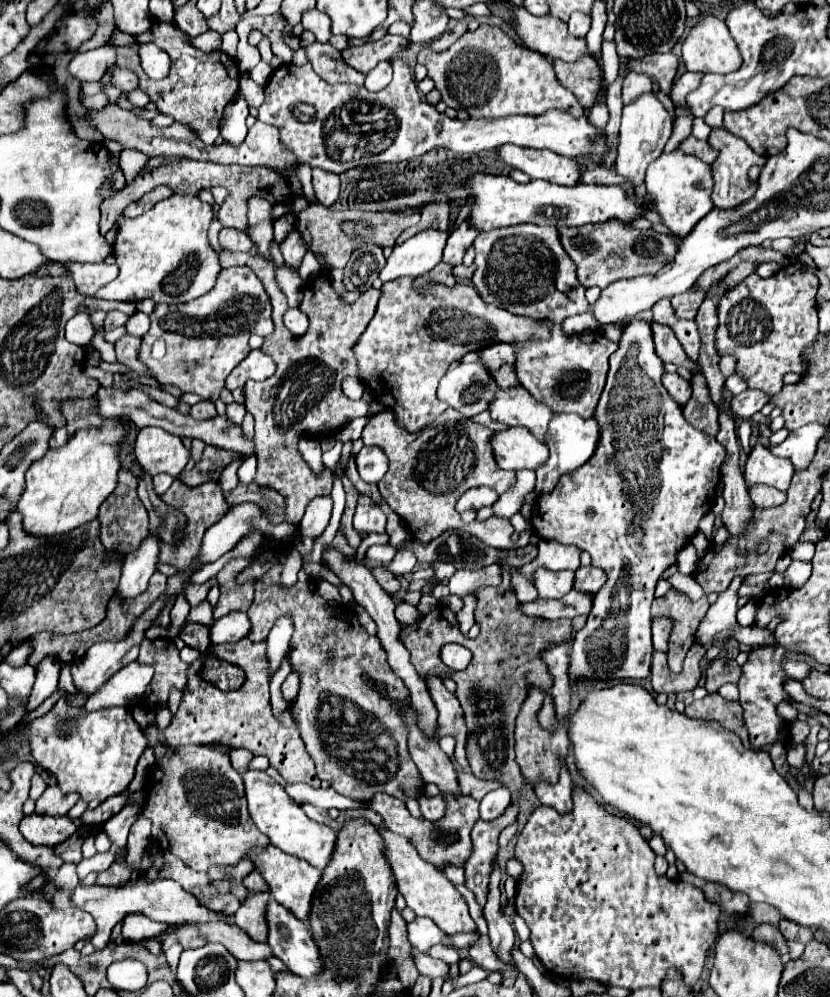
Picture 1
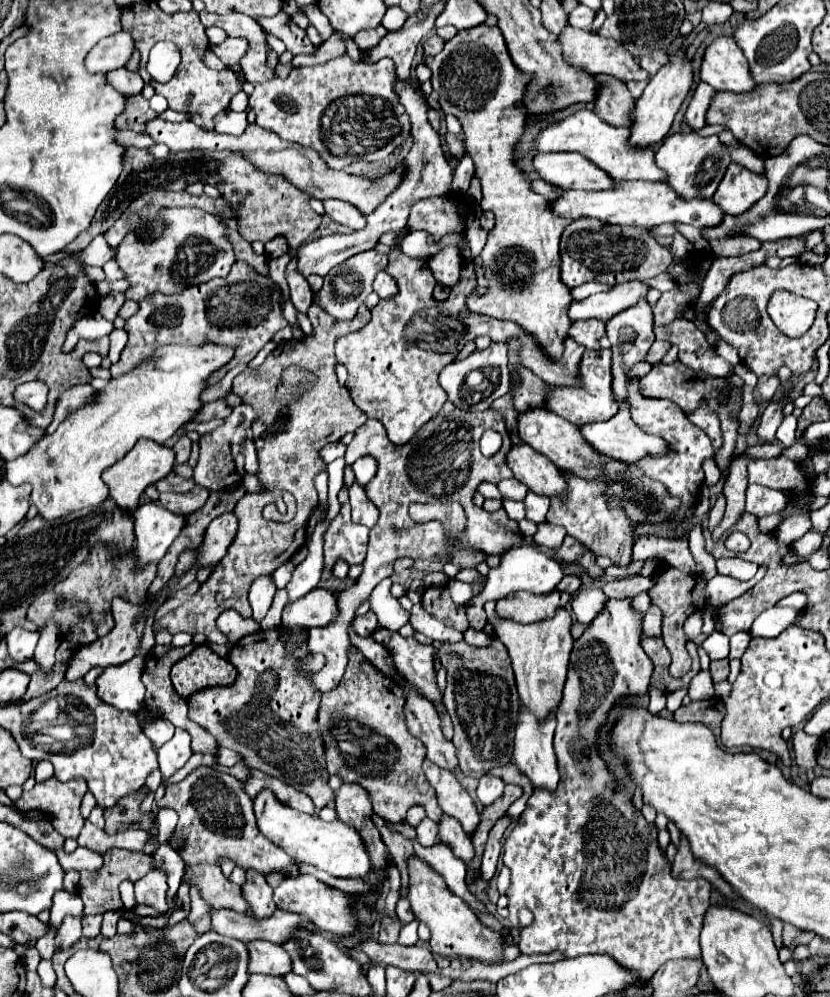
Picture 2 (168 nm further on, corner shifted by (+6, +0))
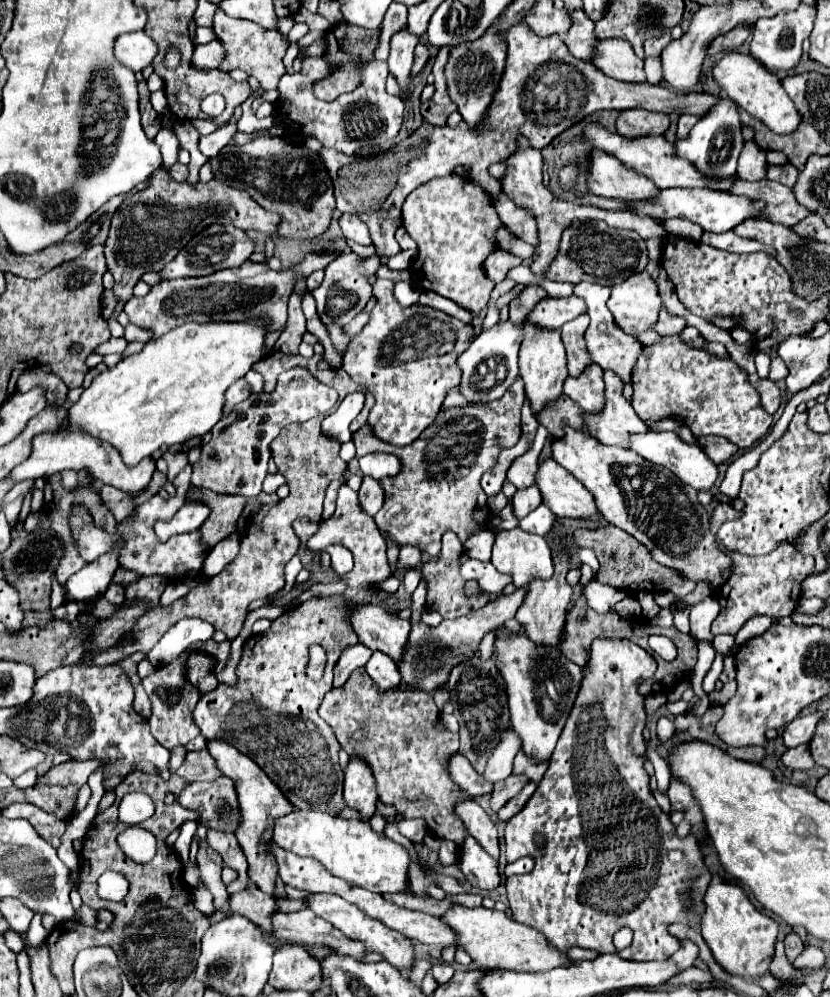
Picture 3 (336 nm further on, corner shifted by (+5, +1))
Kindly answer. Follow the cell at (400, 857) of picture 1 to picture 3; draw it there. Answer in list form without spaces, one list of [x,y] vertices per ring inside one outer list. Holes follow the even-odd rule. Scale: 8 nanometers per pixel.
[[[454,906],[448,910],[442,920],[454,928],[454,932],[460,938],[460,948],[464,948],[472,960],[482,970],[516,970],[516,972],[546,972],[558,966],[570,966],[572,960],[566,956],[566,952],[560,952],[558,948],[550,946],[546,942],[546,936],[538,930],[514,922],[514,918],[506,912],[488,910],[488,908],[464,908]]]

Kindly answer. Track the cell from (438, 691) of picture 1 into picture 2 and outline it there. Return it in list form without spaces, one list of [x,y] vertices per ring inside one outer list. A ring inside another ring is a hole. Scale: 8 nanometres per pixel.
[[[375,629],[373,639],[385,643],[385,647],[391,649],[391,653],[395,655],[397,669],[405,679],[409,679],[433,703],[441,703],[441,691],[433,669],[431,645],[421,645],[415,639],[403,639],[399,633],[389,633],[385,629]]]

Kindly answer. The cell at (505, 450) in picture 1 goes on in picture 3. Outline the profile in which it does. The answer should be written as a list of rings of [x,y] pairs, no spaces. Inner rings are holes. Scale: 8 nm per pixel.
[[[548,458],[540,462],[536,472],[536,486],[542,492],[544,504],[558,518],[582,518],[582,520],[598,520],[598,506],[594,496],[586,486],[582,486],[576,478],[568,474],[556,460]]]

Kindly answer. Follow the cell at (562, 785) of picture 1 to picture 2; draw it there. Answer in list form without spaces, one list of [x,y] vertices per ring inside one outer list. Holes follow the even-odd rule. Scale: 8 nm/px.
[[[519,711],[519,723],[515,729],[515,751],[513,751],[513,761],[517,769],[531,781],[533,789],[545,789],[545,791],[555,791],[559,783],[559,767],[557,767],[557,757],[553,749],[553,731],[555,731],[555,717],[551,715],[547,723],[537,723],[537,719],[527,713]]]

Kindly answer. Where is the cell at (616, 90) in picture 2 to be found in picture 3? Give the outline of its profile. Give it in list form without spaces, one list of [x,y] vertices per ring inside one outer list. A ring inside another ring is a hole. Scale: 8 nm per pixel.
[[[624,110],[616,120],[618,134],[626,138],[640,138],[646,134],[664,134],[668,126],[670,126],[668,114],[650,112],[650,110]]]

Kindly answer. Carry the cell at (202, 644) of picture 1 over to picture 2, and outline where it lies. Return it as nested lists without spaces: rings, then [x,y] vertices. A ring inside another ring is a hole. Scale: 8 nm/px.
[[[209,645],[195,647],[187,657],[171,669],[171,681],[181,697],[189,697],[199,689],[213,685],[233,685],[237,669],[233,663],[217,655]]]

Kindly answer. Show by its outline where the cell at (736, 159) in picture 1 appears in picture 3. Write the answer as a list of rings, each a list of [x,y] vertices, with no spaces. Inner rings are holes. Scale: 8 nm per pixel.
[[[738,178],[738,182],[734,182],[734,188],[730,192],[742,194],[750,200],[764,200],[766,210],[764,210],[762,218],[768,218],[768,220],[784,224],[784,226],[794,226],[812,214],[810,210],[806,210],[804,206],[798,204],[792,188],[782,186],[780,182],[772,182],[772,180],[746,182],[746,180]]]

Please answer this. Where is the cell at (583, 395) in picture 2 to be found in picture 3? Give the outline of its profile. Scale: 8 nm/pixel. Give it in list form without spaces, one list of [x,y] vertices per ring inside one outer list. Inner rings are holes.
[[[604,372],[606,408],[602,414],[586,414],[586,432],[608,446],[622,446],[630,450],[628,436],[644,434],[650,428],[634,412],[632,404],[622,394],[622,382],[612,372]]]

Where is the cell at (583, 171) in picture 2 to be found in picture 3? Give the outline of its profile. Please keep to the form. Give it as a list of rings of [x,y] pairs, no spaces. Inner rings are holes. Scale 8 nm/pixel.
[[[604,150],[592,152],[592,168],[588,186],[596,196],[618,198],[626,202],[650,200],[660,194],[660,188],[650,182],[644,174],[634,174],[634,170],[626,170],[618,158],[606,154]]]

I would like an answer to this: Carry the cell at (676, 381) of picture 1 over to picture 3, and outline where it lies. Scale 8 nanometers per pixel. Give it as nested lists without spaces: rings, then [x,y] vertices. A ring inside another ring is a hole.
[[[664,336],[658,344],[642,346],[642,354],[632,368],[632,406],[642,420],[664,420],[682,418],[682,422],[692,430],[696,438],[700,436],[722,436],[732,440],[738,448],[746,450],[762,436],[768,434],[772,426],[772,416],[762,408],[758,390],[748,382],[748,372],[740,368],[732,358],[718,358],[708,350],[686,346],[680,336]]]

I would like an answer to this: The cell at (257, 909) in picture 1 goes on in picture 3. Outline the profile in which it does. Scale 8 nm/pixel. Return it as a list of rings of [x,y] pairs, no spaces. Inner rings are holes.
[[[222,738],[208,740],[206,748],[208,748],[210,756],[216,760],[216,766],[222,772],[222,776],[228,776],[236,786],[238,806],[242,810],[242,824],[238,824],[236,838],[250,864],[250,868],[248,868],[250,882],[254,882],[266,894],[274,894],[278,864],[274,862],[274,856],[266,850],[266,842],[272,842],[272,828],[274,828],[276,818],[290,814],[294,808],[284,798],[284,794],[278,790],[278,786],[262,772],[262,768],[250,756],[242,754],[240,750],[234,750],[234,746],[230,746],[228,742],[222,742]]]

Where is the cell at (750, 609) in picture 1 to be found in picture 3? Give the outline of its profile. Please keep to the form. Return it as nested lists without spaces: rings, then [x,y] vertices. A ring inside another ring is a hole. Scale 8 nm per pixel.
[[[716,636],[714,642],[712,642],[712,646],[714,646],[716,652],[726,654],[734,646],[734,636]]]

